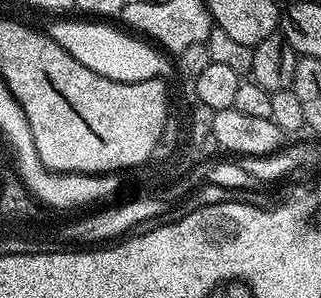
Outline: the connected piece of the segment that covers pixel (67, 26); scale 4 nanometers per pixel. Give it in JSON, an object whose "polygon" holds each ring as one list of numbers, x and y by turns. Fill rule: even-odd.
{"polygon":[[58,19,58,21,47,27,47,36,51,38,58,46,63,47,66,52,76,59,77,62,82,63,88,70,96,71,97,74,104,75,105,78,112,79,116,82,144,82,159,80,160,78,169,78,169,73,172,65,165,61,167,58,149,42,141,38,132,36,131,34,124,35,118,30,108,26,111,24,102,21,89,21,86,19,78,19,82,21,66,21,70,19]]}

